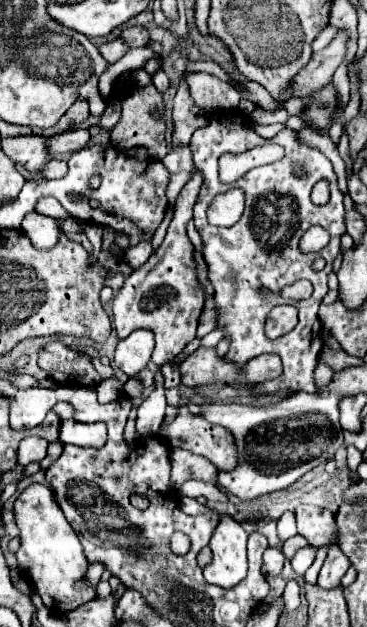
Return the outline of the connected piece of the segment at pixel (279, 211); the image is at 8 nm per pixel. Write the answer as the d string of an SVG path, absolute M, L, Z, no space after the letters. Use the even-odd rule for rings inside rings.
M210 114L206 126L198 128L192 134L190 150L192 150L194 166L204 178L204 182L200 186L198 202L193 208L193 221L202 240L206 240L204 242L204 260L208 264L208 278L214 284L214 298L216 298L218 308L222 310L217 328L224 329L224 337L232 340L226 358L230 358L238 364L244 364L246 360L258 356L260 352L276 352L284 362L284 374L276 380L258 384L256 394L276 392L280 388L316 392L312 372L316 366L318 354L324 346L322 324L318 320L318 306L320 306L322 298L326 296L326 290L328 290L326 278L332 270L332 262L334 262L336 254L340 254L340 236L346 230L344 228L344 208L342 208L344 194L338 188L338 176L332 168L332 162L320 150L300 144L296 140L294 130L286 128L286 130L278 132L274 138L266 140L254 132L250 120L246 120L246 132L238 132L238 128L234 128L234 124L226 124L226 114ZM266 142L284 146L286 156L274 164L252 168L234 184L222 184L218 180L218 172L214 172L214 162L218 164L218 158L224 152L238 154L238 152L246 152L246 150L250 150L258 144L266 144ZM298 166L304 168L304 176L294 174L294 168L298 168ZM320 178L326 178L330 182L330 200L324 206L316 206L310 200L310 190ZM234 186L240 186L246 192L244 214L240 221L230 228L221 229L212 226L207 220L208 206L216 195L224 193ZM316 224L320 224L322 228L328 230L330 244L318 254L302 254L298 250L298 240L310 226L316 226ZM320 256L326 260L326 268L316 272L316 270L312 270L312 262ZM300 278L308 278L310 282L314 282L314 294L308 300L294 302L294 300L284 300L278 296L278 292L286 284L294 284ZM258 286L268 288L272 292L272 296L258 302L258 292L256 292ZM278 304L296 306L300 320L292 332L284 334L282 338L270 340L264 334L264 322L266 322L268 312ZM312 332L314 332L314 342L312 342Z

